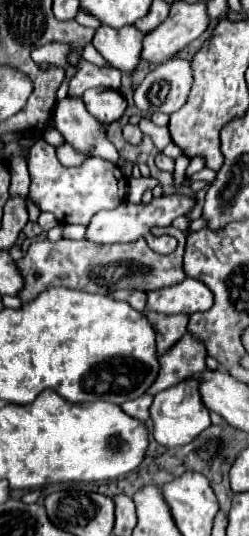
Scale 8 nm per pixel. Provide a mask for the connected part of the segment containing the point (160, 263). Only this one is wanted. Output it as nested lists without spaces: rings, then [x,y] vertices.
[[[169,226],[169,228],[155,228],[151,230],[153,234],[169,234],[177,238],[177,248],[171,254],[157,254],[153,252],[145,238],[139,238],[135,242],[127,244],[105,244],[99,246],[97,242],[87,242],[83,240],[43,240],[43,242],[33,242],[27,250],[27,254],[17,260],[17,268],[21,270],[25,278],[25,288],[19,294],[23,302],[33,300],[39,296],[43,290],[55,288],[55,286],[65,286],[65,288],[75,288],[91,294],[111,294],[113,290],[121,288],[133,288],[133,290],[157,290],[165,286],[173,286],[183,282],[187,276],[183,276],[183,252],[185,252],[185,232]]]

